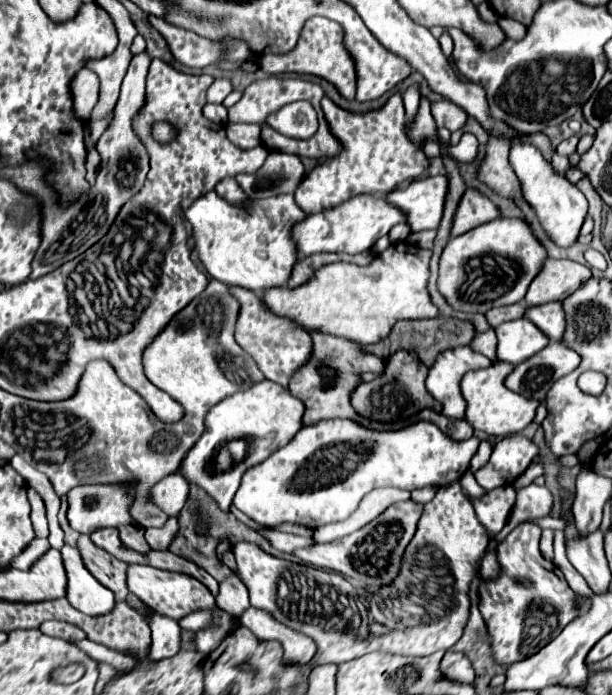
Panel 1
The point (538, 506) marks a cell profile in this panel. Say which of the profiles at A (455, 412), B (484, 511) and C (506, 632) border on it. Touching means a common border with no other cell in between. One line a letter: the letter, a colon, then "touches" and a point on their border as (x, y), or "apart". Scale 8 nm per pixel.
A: apart
B: touches (510, 513)
C: touches (514, 528)

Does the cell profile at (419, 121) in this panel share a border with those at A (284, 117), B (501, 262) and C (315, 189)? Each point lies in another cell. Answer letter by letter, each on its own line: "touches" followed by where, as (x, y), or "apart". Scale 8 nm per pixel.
A: apart
B: apart
C: touches (409, 137)

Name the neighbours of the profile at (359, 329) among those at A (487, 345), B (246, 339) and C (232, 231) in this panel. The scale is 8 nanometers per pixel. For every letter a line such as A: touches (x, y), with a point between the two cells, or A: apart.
A: apart
B: touches (281, 317)
C: touches (271, 287)

